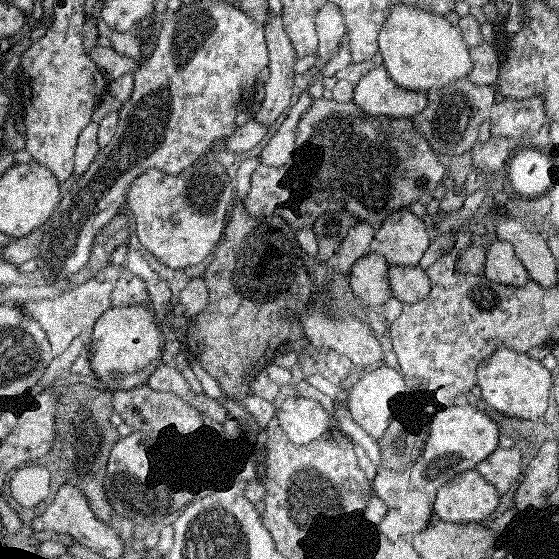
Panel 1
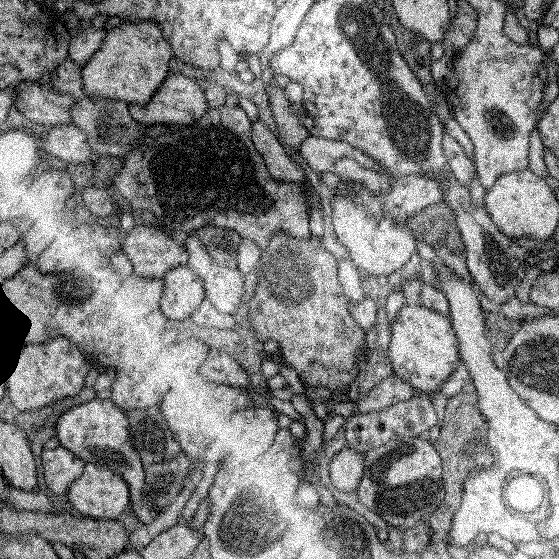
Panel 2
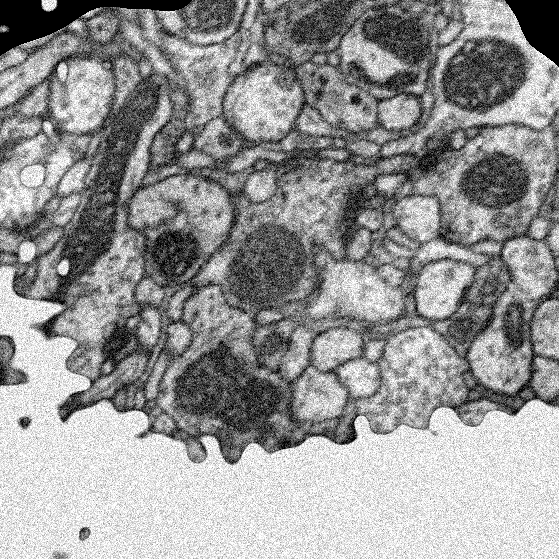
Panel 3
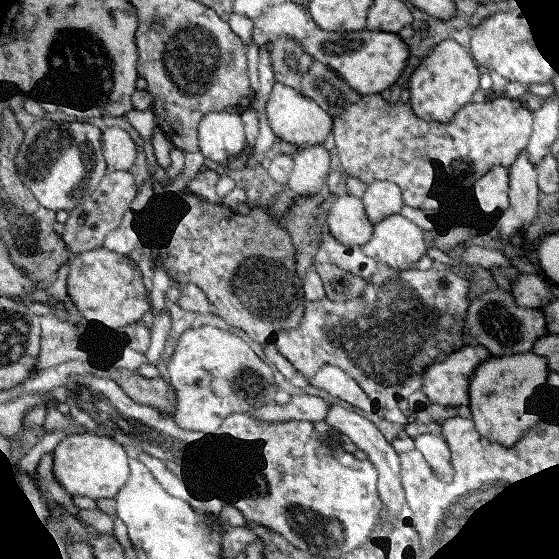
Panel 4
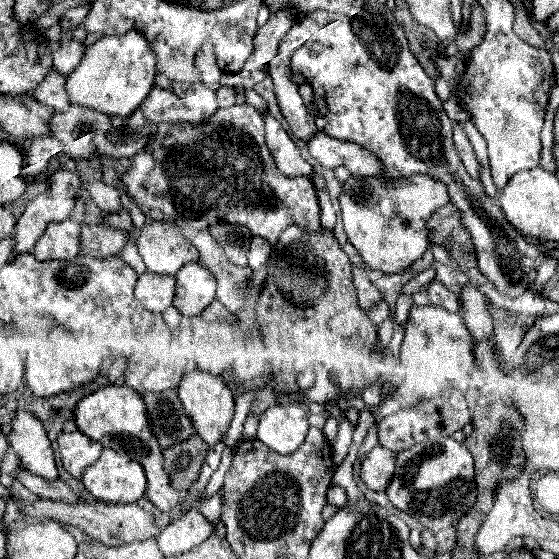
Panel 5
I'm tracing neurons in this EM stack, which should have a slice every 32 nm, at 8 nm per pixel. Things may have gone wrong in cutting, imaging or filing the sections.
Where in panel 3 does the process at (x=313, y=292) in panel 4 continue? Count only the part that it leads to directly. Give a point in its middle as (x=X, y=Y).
(x=265, y=316)

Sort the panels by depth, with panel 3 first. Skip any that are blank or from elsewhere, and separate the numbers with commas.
3, 1, 4, 5, 2

